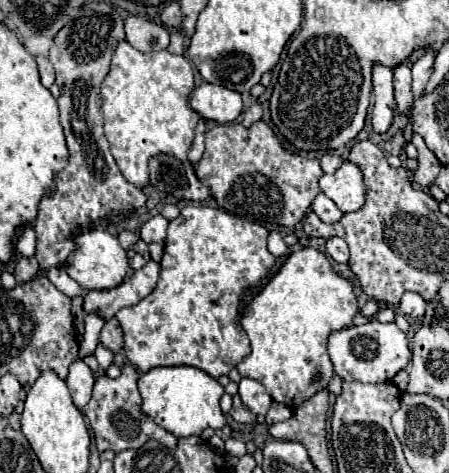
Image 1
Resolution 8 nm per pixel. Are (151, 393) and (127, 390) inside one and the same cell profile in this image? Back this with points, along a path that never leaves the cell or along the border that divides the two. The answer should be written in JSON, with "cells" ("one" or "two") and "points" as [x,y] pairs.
{"cells":"two","points":[[140,373],[138,389],[141,393],[141,408],[143,412],[155,424],[165,428],[167,432],[171,432],[178,439]]}

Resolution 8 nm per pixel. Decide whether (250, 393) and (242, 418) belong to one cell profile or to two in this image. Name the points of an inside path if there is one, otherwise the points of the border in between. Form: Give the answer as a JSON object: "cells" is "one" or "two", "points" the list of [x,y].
{"cells":"two","points":[[238,394],[241,397],[243,406],[245,406],[247,410],[250,410],[251,412],[253,412],[253,414],[256,415]]}

